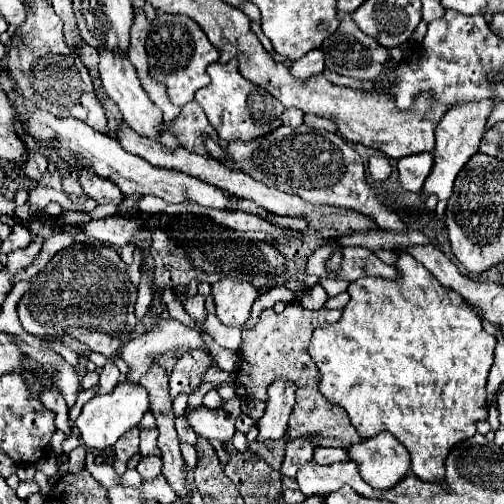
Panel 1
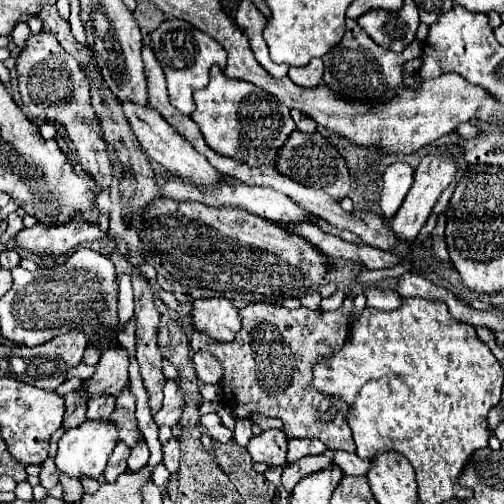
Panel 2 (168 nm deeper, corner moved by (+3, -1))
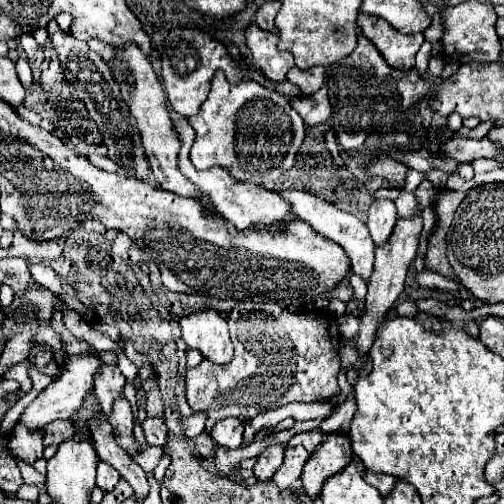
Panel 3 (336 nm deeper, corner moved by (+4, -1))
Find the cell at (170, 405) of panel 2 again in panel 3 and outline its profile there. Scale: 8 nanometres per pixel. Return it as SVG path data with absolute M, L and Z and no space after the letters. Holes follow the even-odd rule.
M146 418L142 422L142 432L146 436L148 446L164 446L168 438L168 428L164 424L164 418Z

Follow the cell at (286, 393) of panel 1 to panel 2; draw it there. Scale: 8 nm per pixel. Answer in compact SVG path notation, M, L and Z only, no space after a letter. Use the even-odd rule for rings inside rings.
M271 428L261 432L259 436L253 436L247 446L253 462L263 462L269 466L285 466L285 450L287 450L287 438L283 430Z

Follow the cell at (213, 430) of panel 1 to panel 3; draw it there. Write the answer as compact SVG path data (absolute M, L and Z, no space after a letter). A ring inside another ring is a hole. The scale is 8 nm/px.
M226 418L226 420L216 422L216 426L212 428L212 434L210 436L220 446L238 448L242 444L242 432L244 432L242 420L238 420L238 418Z

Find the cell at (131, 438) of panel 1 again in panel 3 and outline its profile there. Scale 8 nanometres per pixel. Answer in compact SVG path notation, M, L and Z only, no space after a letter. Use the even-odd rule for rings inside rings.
M98 462L98 474L96 474L96 486L102 492L112 492L114 486L118 484L120 474L118 470L114 470L112 466L108 466L106 462Z

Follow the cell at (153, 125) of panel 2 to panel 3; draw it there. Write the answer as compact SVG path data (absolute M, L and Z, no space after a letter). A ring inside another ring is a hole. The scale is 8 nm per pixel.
M186 120L176 122L176 130L180 134L182 140L182 148L180 148L180 170L184 176L188 176L192 182L196 182L196 186L200 186L200 190L204 190L216 210L220 210L220 214L224 214L224 218L228 222L232 222L238 230L264 230L264 228L278 228L280 232L286 230L288 222L292 222L296 216L290 212L290 202L274 192L274 190L266 190L264 186L256 186L256 184L242 184L242 182L232 182L232 178L228 178L226 170L196 170L192 166L192 162L188 162L188 146L192 146L192 126L188 126Z

